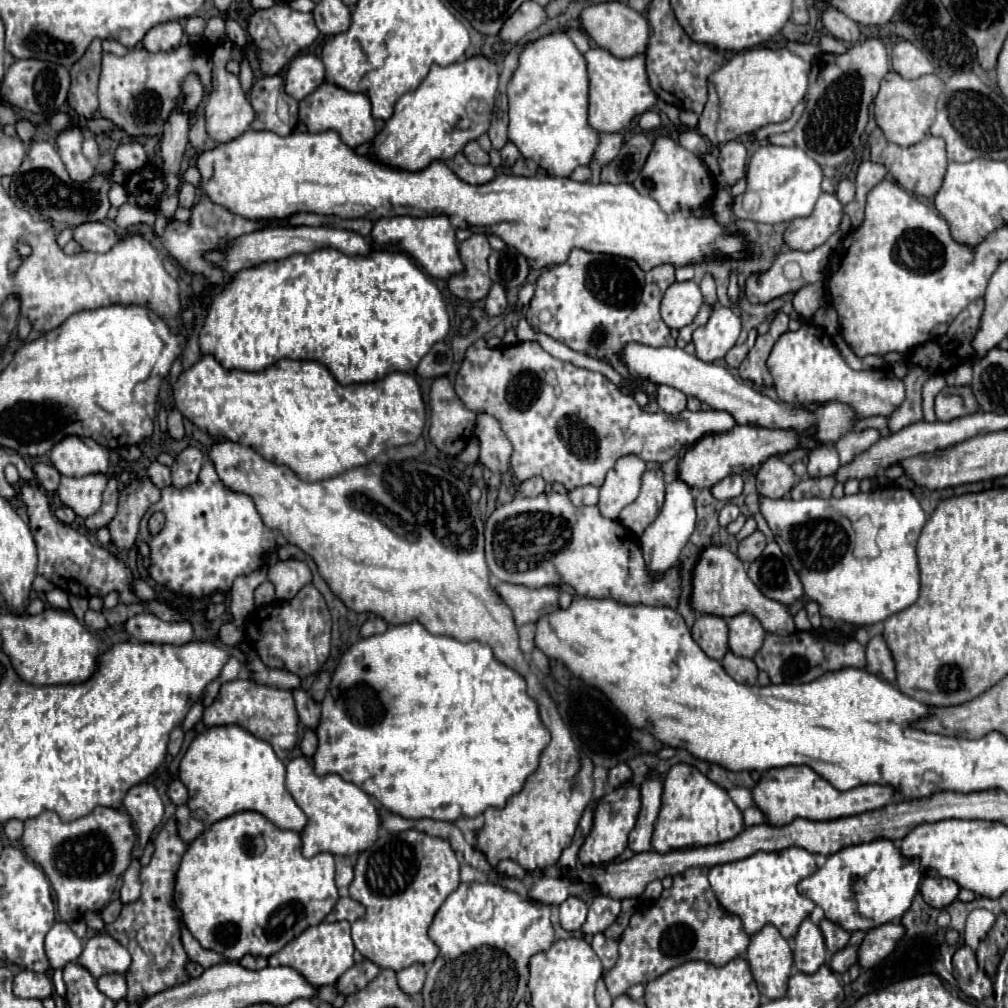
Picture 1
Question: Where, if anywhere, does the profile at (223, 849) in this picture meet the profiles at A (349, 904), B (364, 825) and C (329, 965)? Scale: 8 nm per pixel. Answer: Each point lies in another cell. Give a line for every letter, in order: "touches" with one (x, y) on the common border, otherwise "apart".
A: touches (333, 907)
B: touches (316, 854)
C: touches (295, 937)

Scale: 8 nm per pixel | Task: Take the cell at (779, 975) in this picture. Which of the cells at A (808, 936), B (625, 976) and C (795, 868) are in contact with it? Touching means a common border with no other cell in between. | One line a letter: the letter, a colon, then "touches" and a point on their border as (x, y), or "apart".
A: touches (792, 957)
B: touches (748, 946)
C: touches (775, 928)

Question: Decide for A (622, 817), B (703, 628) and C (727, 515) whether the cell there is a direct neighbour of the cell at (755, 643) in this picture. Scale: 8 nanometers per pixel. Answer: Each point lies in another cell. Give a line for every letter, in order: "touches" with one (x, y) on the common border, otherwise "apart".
A: apart
B: touches (728, 635)
C: apart

